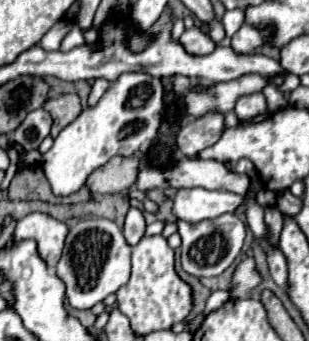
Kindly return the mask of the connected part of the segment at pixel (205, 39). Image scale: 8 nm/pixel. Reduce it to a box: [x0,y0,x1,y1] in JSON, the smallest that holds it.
[179,26,215,56]

